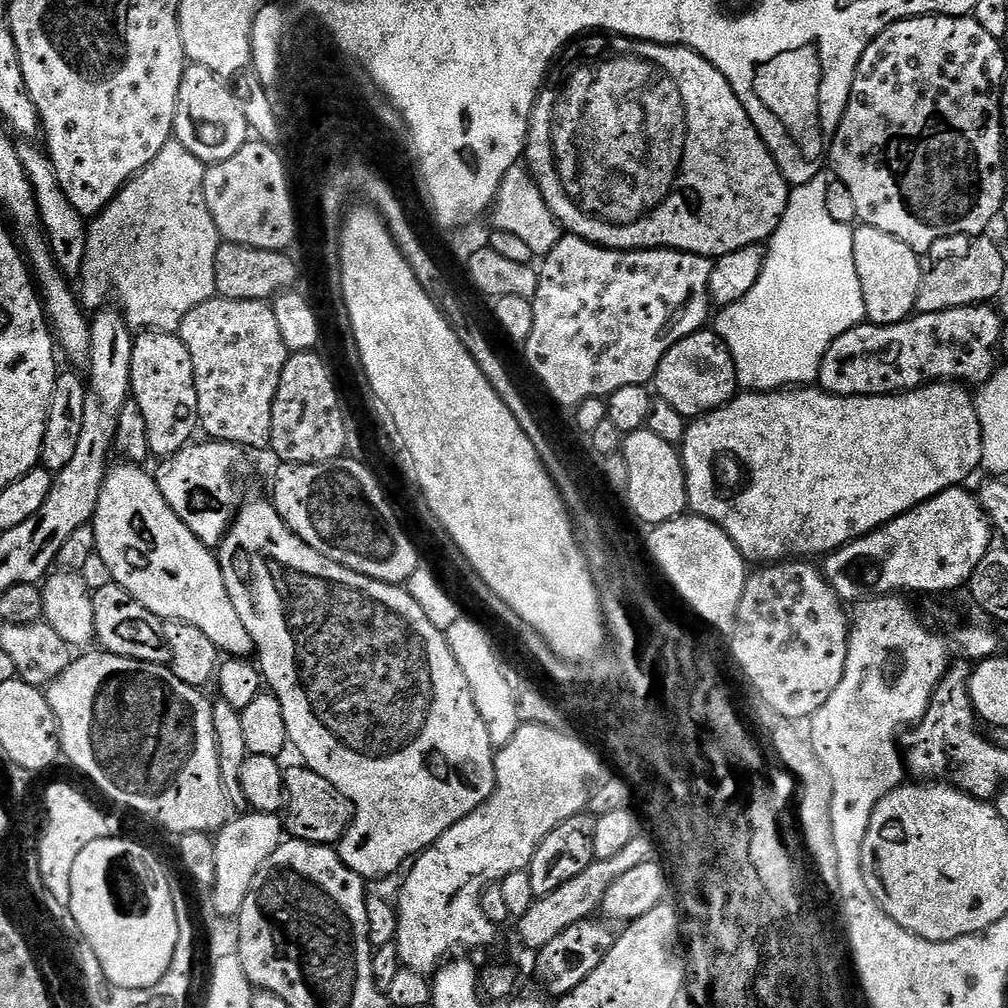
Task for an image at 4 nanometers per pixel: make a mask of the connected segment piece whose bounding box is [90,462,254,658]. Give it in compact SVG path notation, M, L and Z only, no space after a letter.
M127 462L117 465L104 479L96 514L90 525L96 535L96 555L102 558L102 562L106 562L106 566L110 566L113 581L121 584L139 604L146 606L146 610L160 617L161 621L177 620L190 626L198 626L198 630L202 630L202 634L206 634L206 638L210 638L210 642L214 642L214 646L220 649L221 653L251 657L254 652L252 639L246 626L242 626L238 610L234 610L234 602L230 602L217 553L198 542L186 522L182 522L182 518L178 518L178 514L170 510L151 471L143 472L143 467Z

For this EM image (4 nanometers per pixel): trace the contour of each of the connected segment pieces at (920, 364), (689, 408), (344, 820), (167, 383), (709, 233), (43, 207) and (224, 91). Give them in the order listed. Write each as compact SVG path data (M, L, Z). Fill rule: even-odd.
M978 304L970 308L942 310L941 312L921 312L897 324L873 324L865 322L857 328L846 330L846 334L842 334L830 346L830 350L826 350L826 354L822 358L818 384L823 391L829 392L831 396L894 396L898 392L913 392L916 388L922 388L926 384L948 381L959 382L965 386L973 386L972 384L983 386L987 384L989 378L997 370L998 361L996 361L996 356L998 357L998 353L1000 352L1000 336L1005 330L1006 324L1000 321L999 314L988 304Z
M701 330L682 338L682 342L675 344L662 358L656 371L654 392L685 418L705 416L728 404L737 395L738 385L734 358L726 342L714 330Z
M307 766L299 767L289 767L284 773L286 811L282 819L287 835L293 840L336 846L343 841L344 833L349 831L352 823L352 803L337 788L330 786L330 782L322 778L322 774L310 770Z
M144 330L132 341L130 358L131 399L135 400L142 418L146 422L146 438L150 438L150 453L153 457L173 456L188 444L193 443L200 427L198 418L198 390L194 390L194 362L190 362L190 350L176 332Z
M592 34L580 43L572 46L577 48L569 47L559 61L560 80L564 84L558 85L557 88L545 87L537 98L532 119L528 121L526 145L527 167L536 180L536 185L542 190L542 198L546 198L546 206L550 206L565 233L580 236L592 244L600 244L603 248L677 248L709 258L742 250L742 246L764 244L774 235L788 205L790 185L781 174L776 159L772 156L772 149L760 137L760 131L754 126L750 114L746 114L742 102L738 102L730 82L726 82L726 78L709 60L702 59L690 48L654 44L650 40L633 40L615 34ZM672 80L676 83L680 104L684 107L685 118L688 119L688 137L684 140L684 157L681 158L680 165L672 164ZM552 132L564 133L556 137L552 136ZM659 192L668 192L668 197L656 208L656 195Z
M24 142L18 147L18 158L22 158L22 166L34 186L34 194L38 202L38 210L42 218L44 233L48 236L50 250L56 259L56 265L62 270L62 274L69 278L79 277L84 271L84 260L88 257L88 237L90 235L89 225L85 216L78 210L74 210L70 198L60 189L58 174L52 165L47 151L35 148L35 143Z
M189 63L182 74L174 126L174 139L186 146L186 150L190 150L190 154L194 154L194 158L198 158L205 166L234 158L234 154L238 154L238 150L242 150L242 146L250 140L246 116L242 114L239 102L228 84L214 74L214 70L208 70L200 64Z

